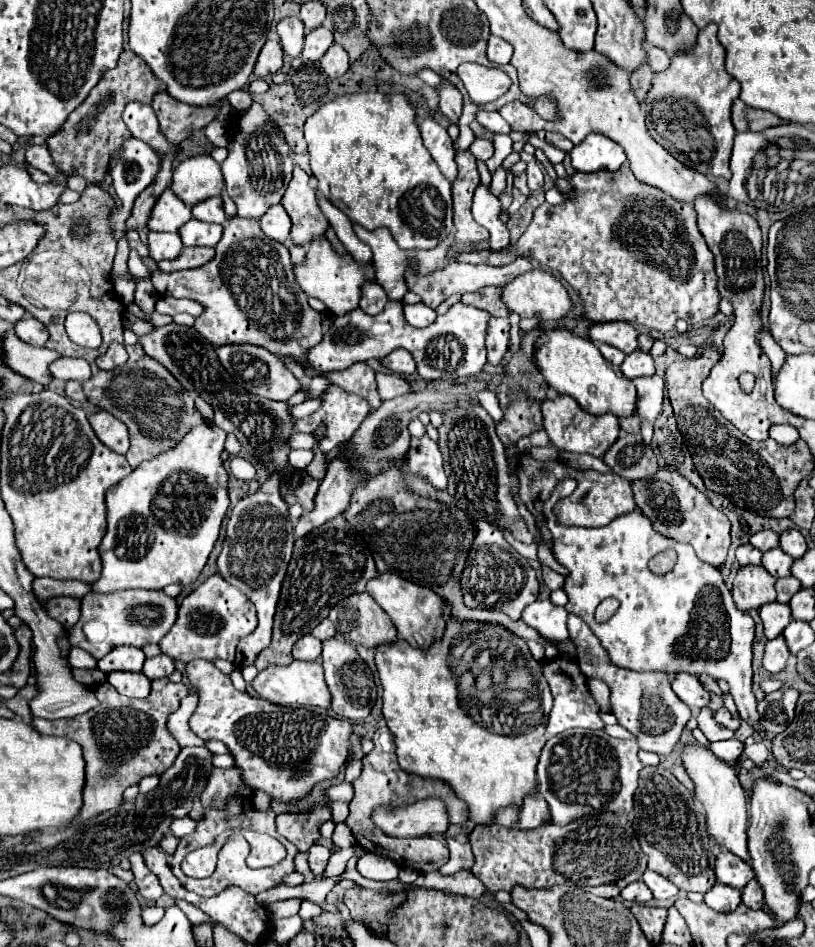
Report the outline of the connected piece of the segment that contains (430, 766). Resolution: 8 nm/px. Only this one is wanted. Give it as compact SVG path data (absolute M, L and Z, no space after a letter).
M444 605L444 617L448 619L448 629L444 639L434 643L428 651L414 649L404 639L380 645L376 649L376 669L382 683L382 699L384 699L384 719L388 729L394 733L396 757L398 765L412 775L424 779L438 779L452 787L452 791L464 799L468 805L472 823L492 823L500 809L510 805L522 805L526 795L536 793L536 765L540 751L546 743L546 725L544 723L522 723L516 731L518 735L492 735L492 731L484 731L484 727L476 727L476 722L465 711L460 711L459 692L454 673L448 668L448 651L452 651L452 643L462 637L462 633L484 633L484 635L500 635L500 627L484 625L484 623L454 623L450 617L450 607Z

